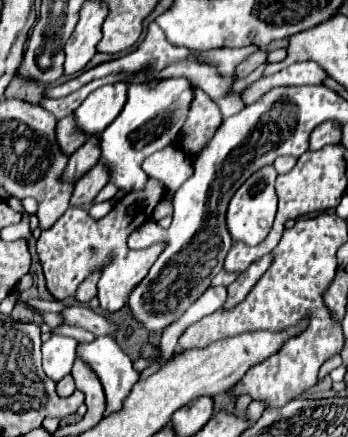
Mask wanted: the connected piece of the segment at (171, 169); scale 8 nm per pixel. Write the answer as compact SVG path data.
M164 147L150 155L144 163L142 169L146 171L148 177L156 177L164 181L164 185L176 193L186 179L192 177L192 163L186 161L186 155L176 149L176 147Z

